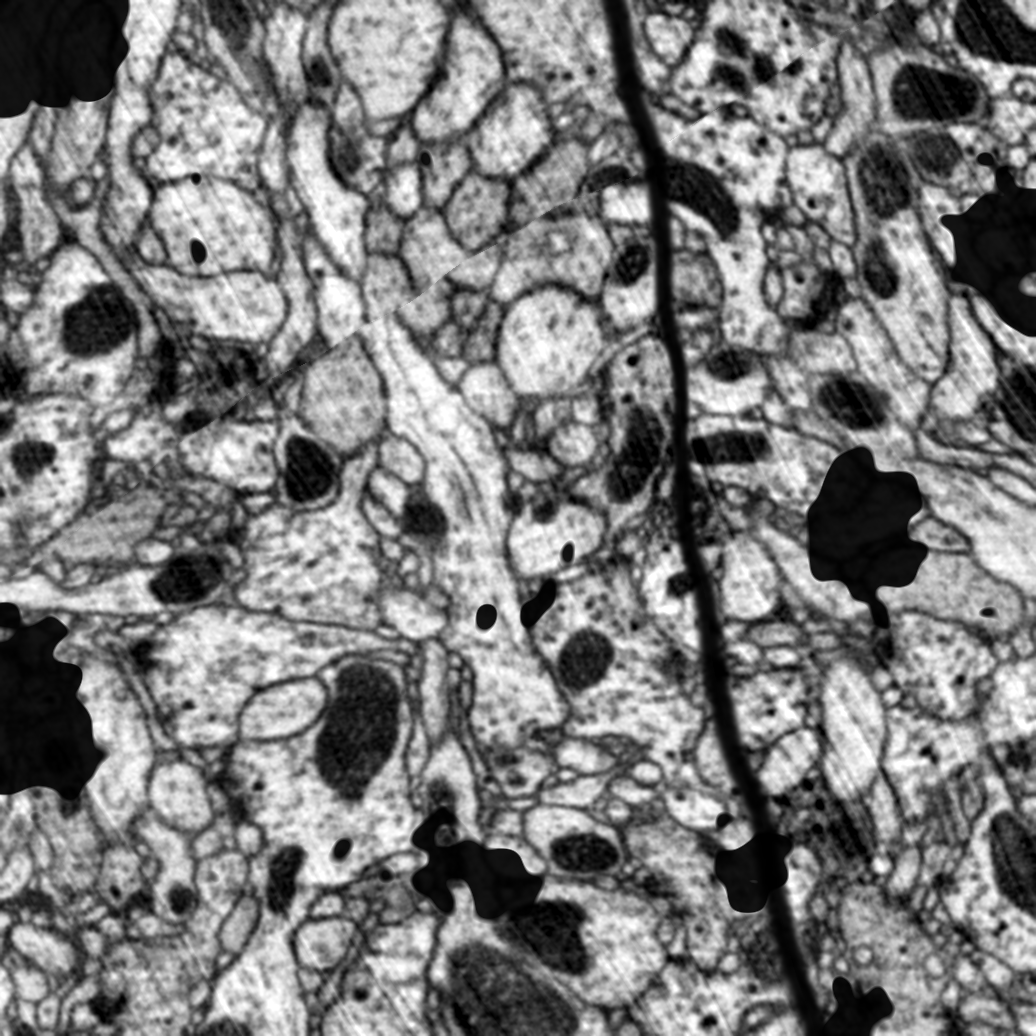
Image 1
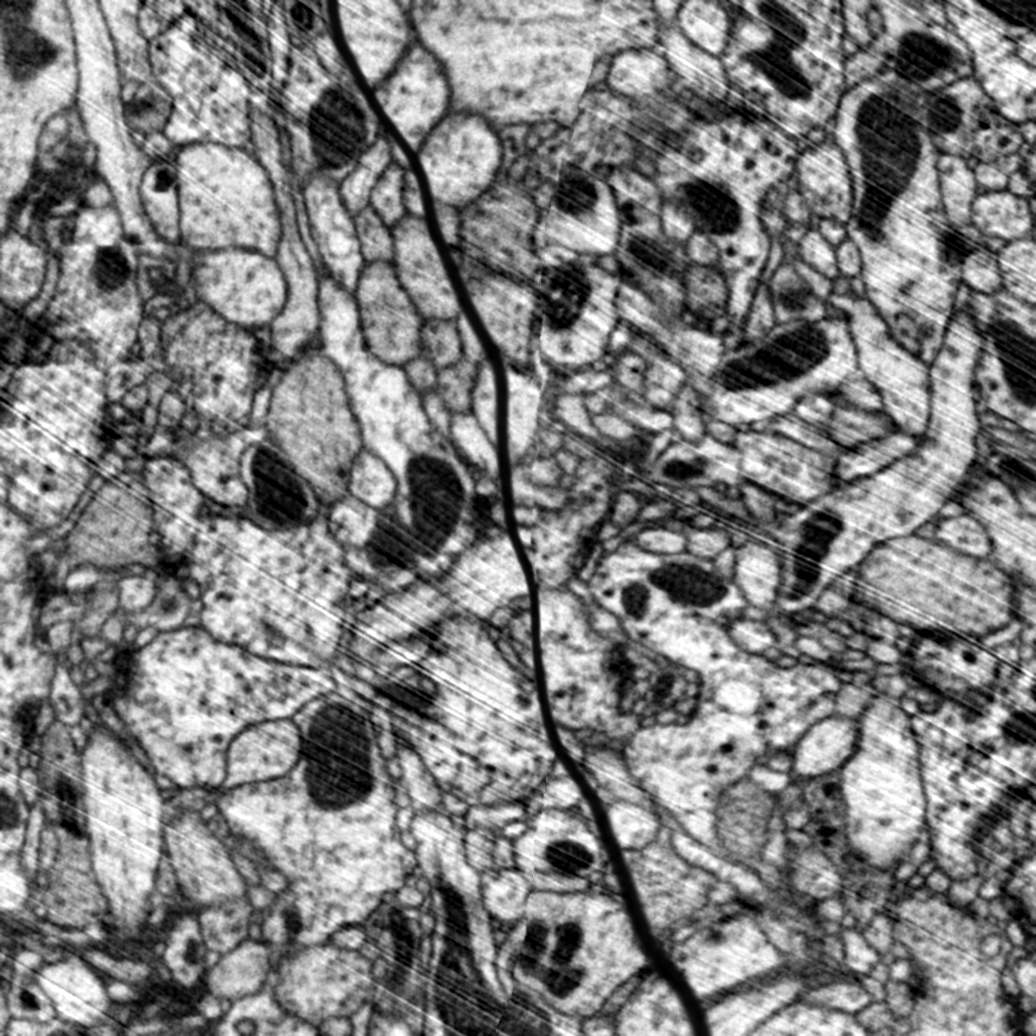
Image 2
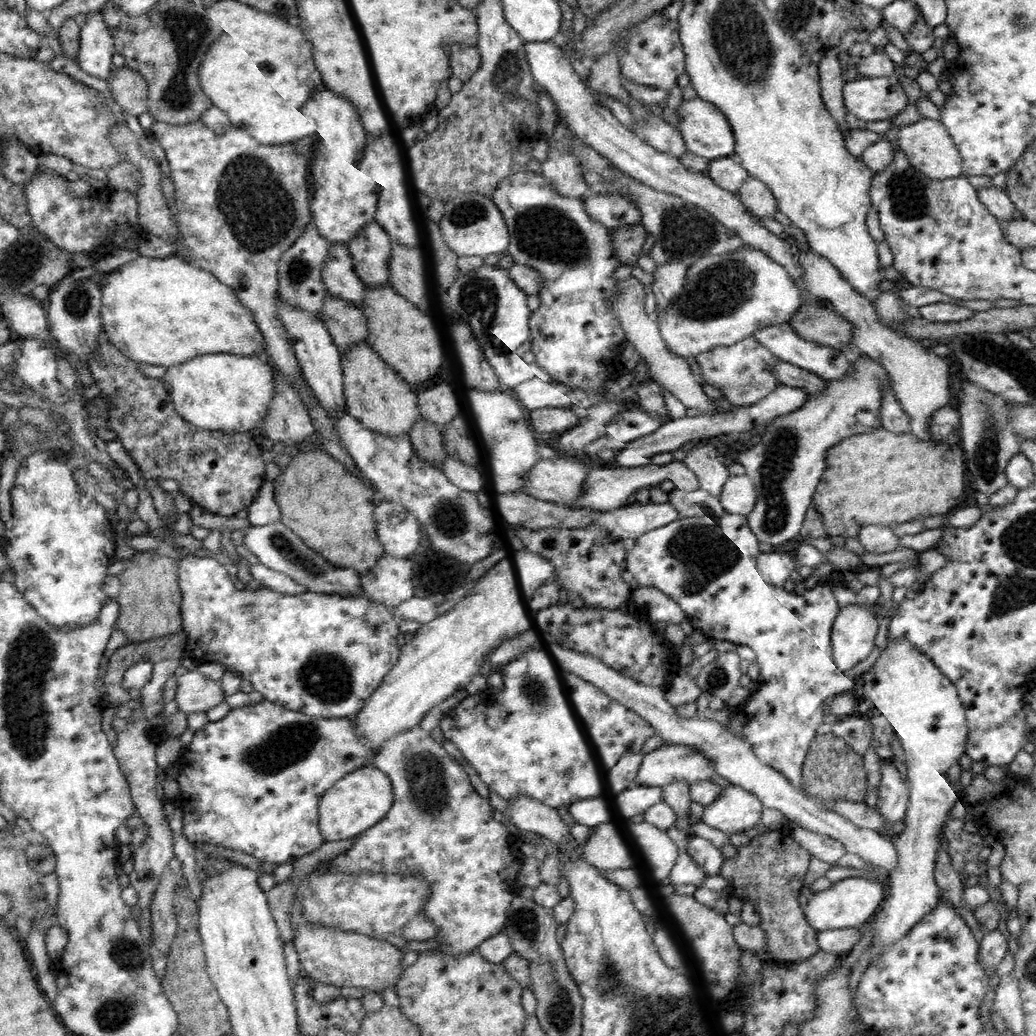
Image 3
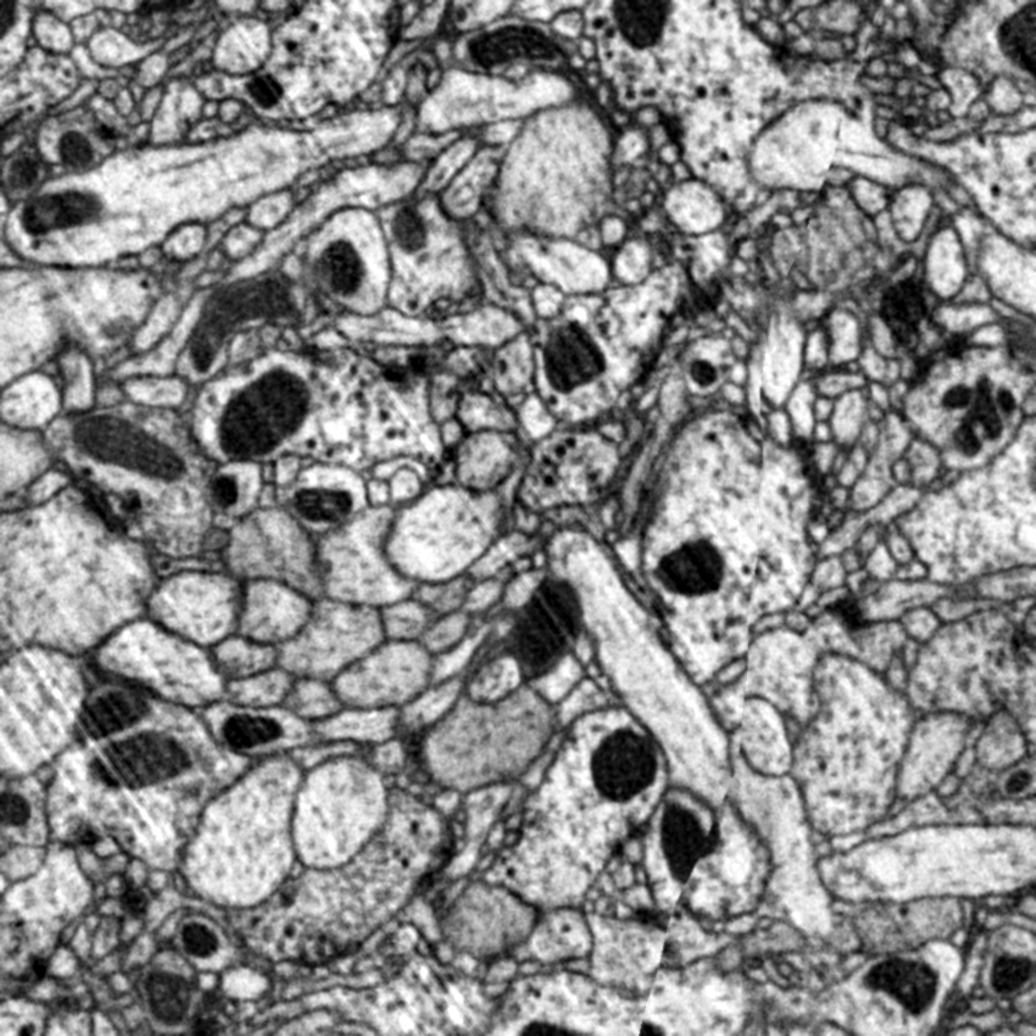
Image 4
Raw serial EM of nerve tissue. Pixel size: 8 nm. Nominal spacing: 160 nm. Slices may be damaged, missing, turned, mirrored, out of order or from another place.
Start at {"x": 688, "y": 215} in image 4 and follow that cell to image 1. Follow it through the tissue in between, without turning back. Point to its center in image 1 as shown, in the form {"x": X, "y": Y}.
{"x": 795, "y": 752}

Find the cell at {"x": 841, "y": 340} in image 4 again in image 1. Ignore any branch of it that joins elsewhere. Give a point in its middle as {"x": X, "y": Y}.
{"x": 700, "y": 812}

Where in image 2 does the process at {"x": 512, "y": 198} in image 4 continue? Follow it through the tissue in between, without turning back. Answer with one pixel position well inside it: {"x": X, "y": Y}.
{"x": 918, "y": 582}

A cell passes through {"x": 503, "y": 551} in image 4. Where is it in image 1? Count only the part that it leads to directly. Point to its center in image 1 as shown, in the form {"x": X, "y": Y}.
{"x": 484, "y": 386}

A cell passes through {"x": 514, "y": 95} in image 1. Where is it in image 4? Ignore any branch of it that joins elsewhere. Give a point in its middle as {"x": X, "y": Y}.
{"x": 203, "y": 604}

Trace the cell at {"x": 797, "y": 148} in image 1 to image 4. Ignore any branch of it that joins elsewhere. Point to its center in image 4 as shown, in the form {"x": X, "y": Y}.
{"x": 184, "y": 243}

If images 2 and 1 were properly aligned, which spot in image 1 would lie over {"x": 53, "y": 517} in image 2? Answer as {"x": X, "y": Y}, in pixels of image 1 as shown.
{"x": 46, "y": 519}

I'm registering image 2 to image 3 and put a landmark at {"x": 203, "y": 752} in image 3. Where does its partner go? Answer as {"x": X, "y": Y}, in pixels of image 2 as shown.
{"x": 130, "y": 663}

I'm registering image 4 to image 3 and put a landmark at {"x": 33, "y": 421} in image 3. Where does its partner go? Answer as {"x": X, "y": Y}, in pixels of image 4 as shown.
{"x": 319, "y": 1007}

